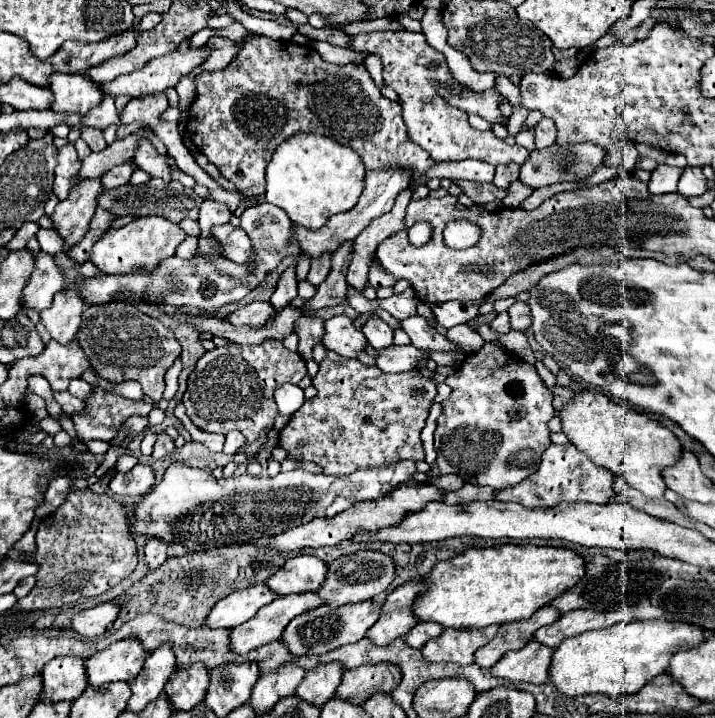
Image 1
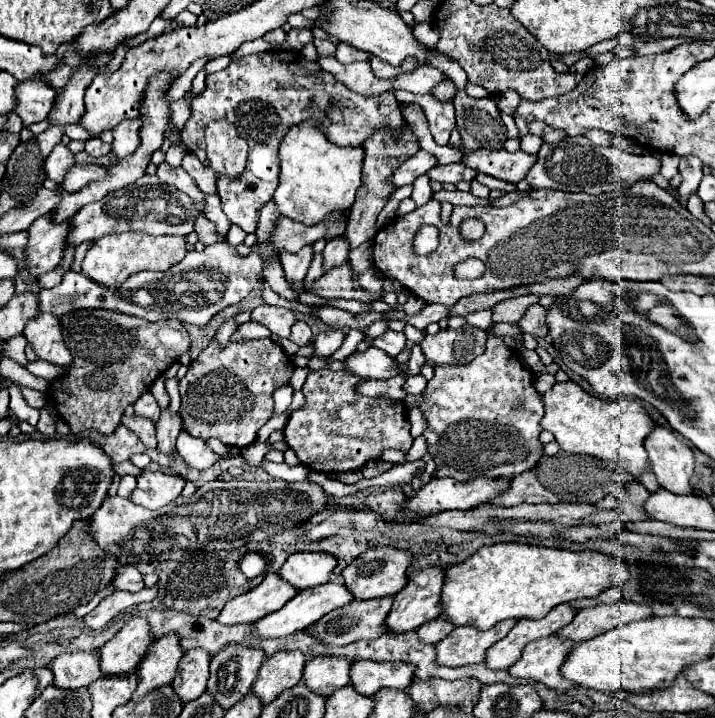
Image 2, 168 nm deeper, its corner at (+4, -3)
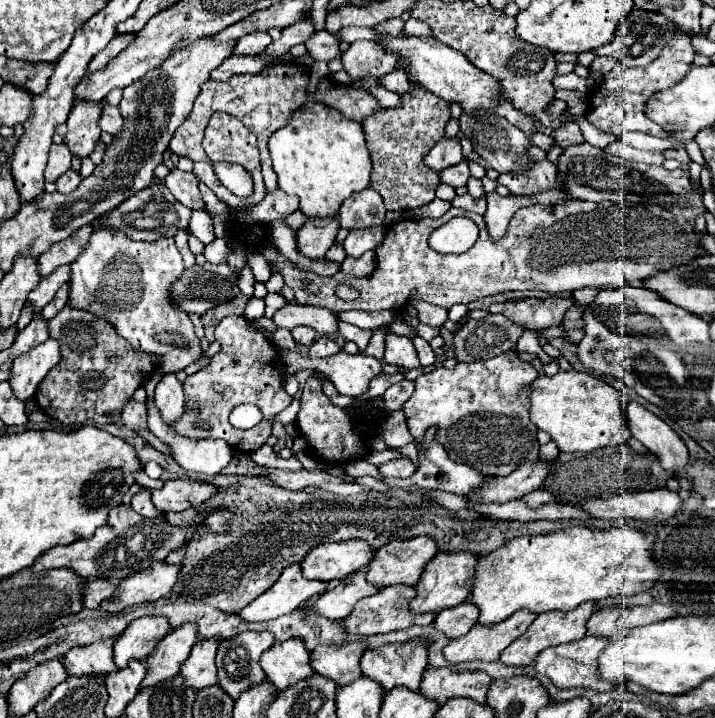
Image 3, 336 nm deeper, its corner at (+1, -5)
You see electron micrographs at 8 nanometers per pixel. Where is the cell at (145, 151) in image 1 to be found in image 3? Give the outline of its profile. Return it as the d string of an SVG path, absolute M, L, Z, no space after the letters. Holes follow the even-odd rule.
M105 105L105 107L101 109L101 115L99 115L99 127L101 127L103 131L115 135L115 133L121 129L121 125L123 125L123 117L121 117L119 109L113 107L113 105Z

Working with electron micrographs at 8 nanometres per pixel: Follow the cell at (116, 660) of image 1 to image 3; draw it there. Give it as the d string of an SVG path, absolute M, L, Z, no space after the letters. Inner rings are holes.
M147 615L129 623L129 627L117 637L113 647L117 667L125 667L131 659L145 661L169 631L171 625L163 615Z

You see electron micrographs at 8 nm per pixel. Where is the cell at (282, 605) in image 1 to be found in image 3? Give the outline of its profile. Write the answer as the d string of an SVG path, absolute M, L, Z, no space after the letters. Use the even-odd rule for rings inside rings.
M361 569L353 575L349 575L347 579L343 579L343 583L339 583L337 587L325 591L321 597L317 597L311 603L311 609L315 609L317 613L321 613L323 617L329 619L345 619L355 603L367 595L375 595L379 589L375 585L371 585L367 579L367 569Z

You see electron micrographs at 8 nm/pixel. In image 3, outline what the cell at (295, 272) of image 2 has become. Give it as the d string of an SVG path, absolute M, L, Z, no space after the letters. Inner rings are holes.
M307 217L305 225L297 231L297 245L303 255L323 257L333 245L339 231L339 217Z

